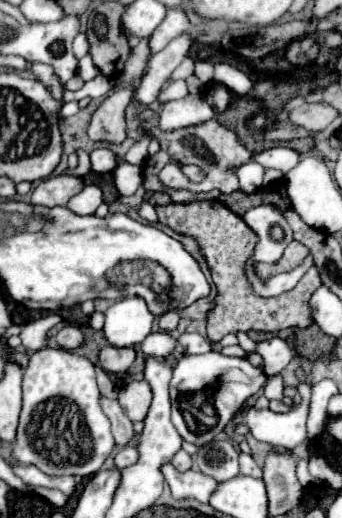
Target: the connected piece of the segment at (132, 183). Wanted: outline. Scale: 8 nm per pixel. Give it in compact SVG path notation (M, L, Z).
M124 162L114 172L114 180L116 180L116 188L120 196L132 196L136 188L142 184L142 168Z

